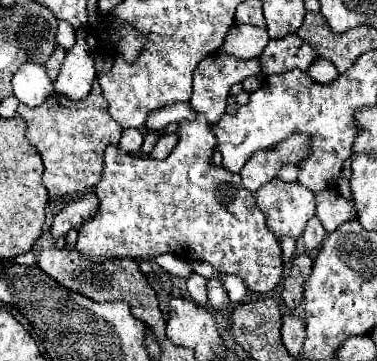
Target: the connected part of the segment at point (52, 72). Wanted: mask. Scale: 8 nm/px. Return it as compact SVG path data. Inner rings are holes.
M57 48L57 50L55 50L55 54L51 54L51 58L45 62L45 70L47 70L47 76L49 76L49 80L51 80L51 82L55 82L57 74L59 74L59 68L61 68L61 64L63 64L65 54L67 54L67 50Z

